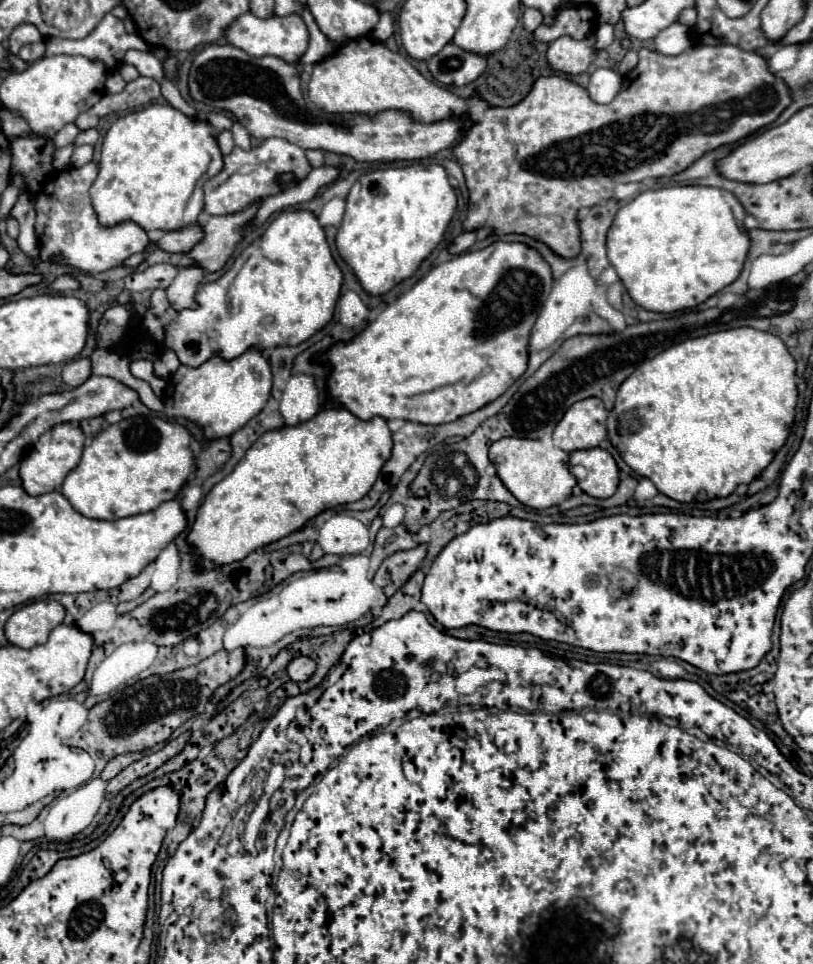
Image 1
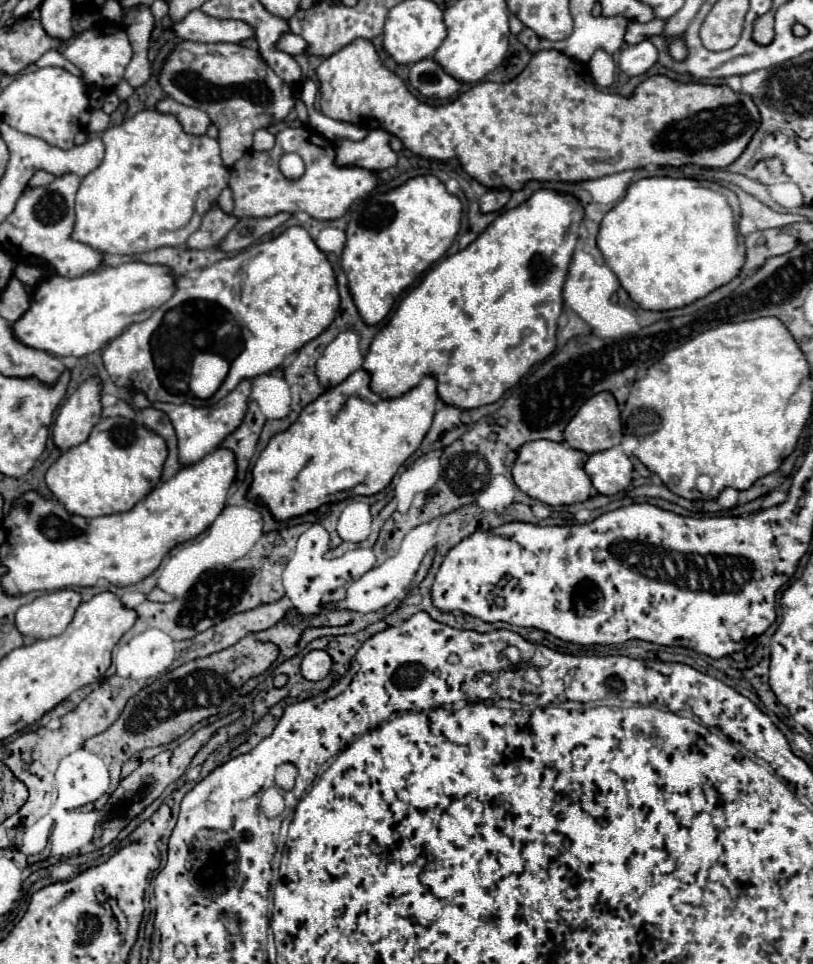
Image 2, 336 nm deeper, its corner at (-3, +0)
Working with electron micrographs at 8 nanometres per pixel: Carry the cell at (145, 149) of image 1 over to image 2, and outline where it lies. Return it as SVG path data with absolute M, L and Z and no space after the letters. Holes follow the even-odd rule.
M140 111L132 119L124 121L122 125L106 129L104 135L102 135L102 141L106 145L106 155L104 155L104 161L100 163L100 167L96 167L90 175L86 175L80 189L78 189L78 195L76 195L76 225L74 225L74 233L72 233L72 237L76 241L86 243L86 245L90 245L90 247L94 247L102 253L118 253L118 255L138 257L140 253L146 253L146 251L152 251L152 249L158 249L158 247L180 247L180 245L184 245L186 239L200 227L203 215L216 203L220 191L228 185L230 173L228 173L228 169L224 167L224 163L220 159L218 141L208 137L208 135L190 135L190 133L186 133L174 115L158 113L158 111Z

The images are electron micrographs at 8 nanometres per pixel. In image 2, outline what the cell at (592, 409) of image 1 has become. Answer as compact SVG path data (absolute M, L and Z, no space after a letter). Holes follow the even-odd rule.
M612 393L590 397L574 415L564 431L564 441L578 451L598 453L612 449L622 439L622 423L616 399Z

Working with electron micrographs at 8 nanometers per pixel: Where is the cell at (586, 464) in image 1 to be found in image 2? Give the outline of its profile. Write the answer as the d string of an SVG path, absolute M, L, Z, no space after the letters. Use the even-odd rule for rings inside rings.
M606 449L592 453L584 465L592 485L602 495L616 495L630 485L632 463L618 449Z

